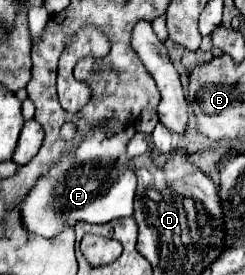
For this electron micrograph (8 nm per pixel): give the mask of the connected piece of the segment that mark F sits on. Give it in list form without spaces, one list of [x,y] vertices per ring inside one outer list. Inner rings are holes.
[[[108,121],[94,127],[76,153],[58,161],[42,179],[38,179],[34,189],[22,201],[20,211],[24,225],[36,235],[54,237],[64,229],[64,221],[76,225],[78,221],[108,223],[114,219],[132,217],[136,175],[126,165],[126,145],[134,133],[134,125],[120,125],[118,121]],[[114,201],[118,201],[118,211],[122,211],[120,217],[114,217]]]

